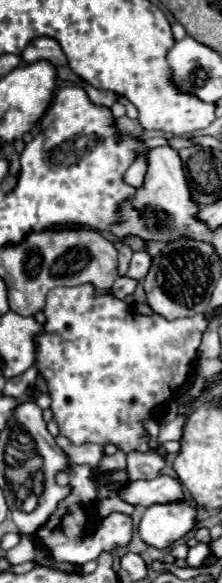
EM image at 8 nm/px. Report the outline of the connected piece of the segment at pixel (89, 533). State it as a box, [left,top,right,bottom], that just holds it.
[36,464,132,566]

